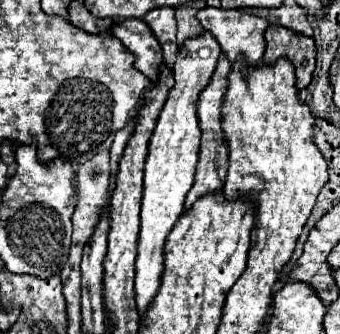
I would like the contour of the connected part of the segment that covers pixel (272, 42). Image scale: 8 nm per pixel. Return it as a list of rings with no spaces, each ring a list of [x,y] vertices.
[[[269,26],[265,30],[265,64],[275,64],[277,58],[289,58],[295,68],[301,66],[299,82],[311,82],[311,74],[315,70],[315,42],[309,36],[295,34],[293,30],[287,30],[285,26]]]

